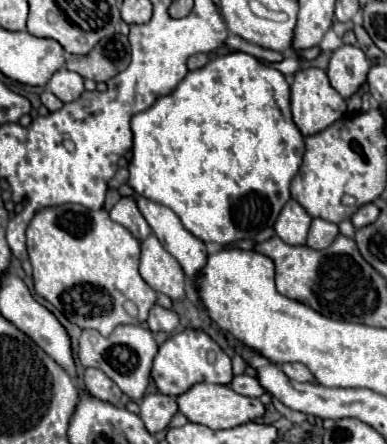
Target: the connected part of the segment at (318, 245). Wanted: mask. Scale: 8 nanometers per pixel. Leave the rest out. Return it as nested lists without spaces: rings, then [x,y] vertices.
[[[313,219],[307,235],[307,245],[311,249],[325,249],[327,245],[331,245],[331,241],[337,235],[339,235],[339,229],[335,223],[329,223],[325,219]]]

